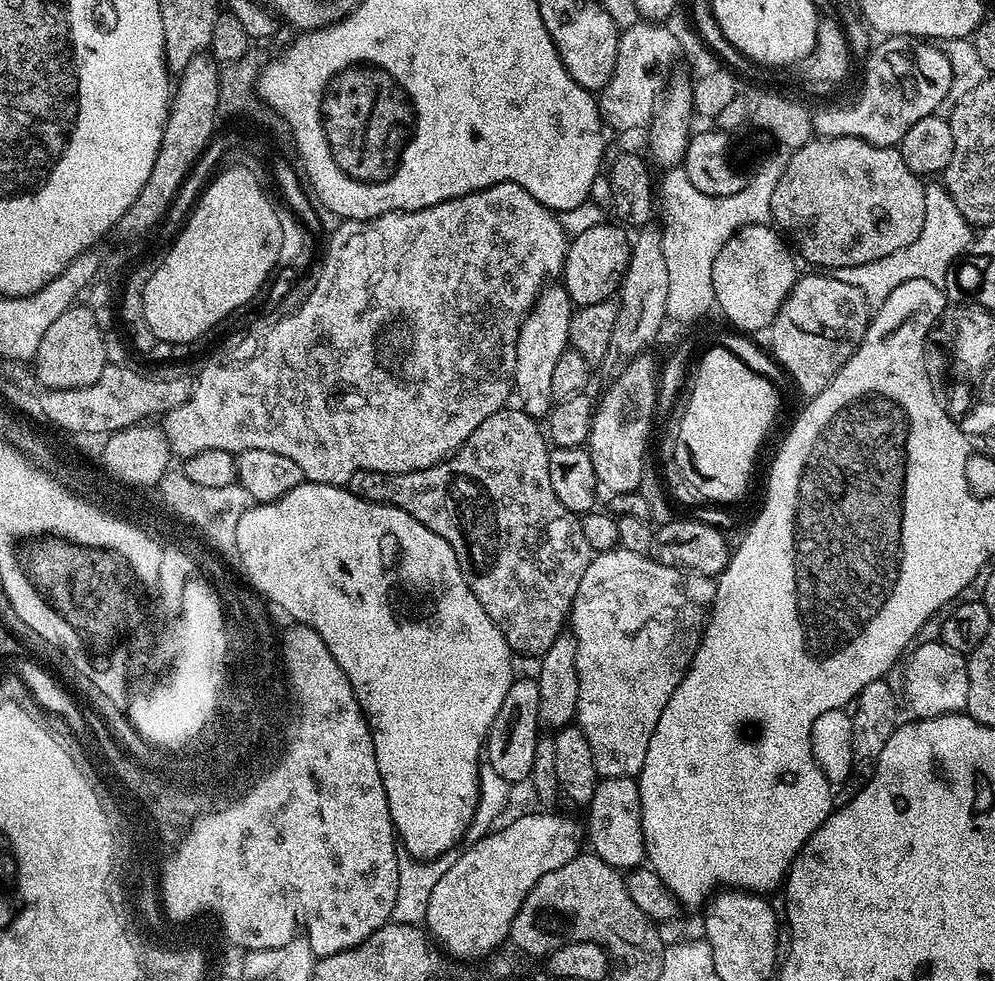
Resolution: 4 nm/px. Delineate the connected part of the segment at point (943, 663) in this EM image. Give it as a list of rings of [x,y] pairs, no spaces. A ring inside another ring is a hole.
[[[939,640],[926,642],[926,646],[912,648],[903,661],[904,668],[904,696],[908,699],[908,708],[916,718],[926,716],[946,716],[960,714],[967,709],[970,698],[970,674],[968,673],[968,656],[958,650],[950,650],[950,646]]]

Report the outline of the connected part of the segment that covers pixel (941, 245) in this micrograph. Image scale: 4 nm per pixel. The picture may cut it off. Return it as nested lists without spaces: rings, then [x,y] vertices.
[[[929,183],[924,190],[926,222],[922,226],[922,234],[918,234],[918,238],[914,238],[914,242],[910,242],[910,246],[906,246],[902,250],[894,250],[894,254],[886,254],[886,258],[878,258],[874,262],[866,262],[862,266],[831,269],[830,274],[834,278],[838,278],[838,282],[846,282],[850,286],[862,290],[869,309],[880,308],[882,302],[886,302],[886,298],[890,298],[891,292],[897,286],[902,286],[902,282],[910,282],[914,278],[922,278],[926,282],[943,285],[948,271],[950,271],[950,276],[954,265],[967,253],[968,246],[974,239],[973,225],[969,224],[966,218],[962,218],[962,210],[958,210],[958,206],[954,206],[954,198],[950,198],[948,189],[944,187],[943,183],[932,183]]]

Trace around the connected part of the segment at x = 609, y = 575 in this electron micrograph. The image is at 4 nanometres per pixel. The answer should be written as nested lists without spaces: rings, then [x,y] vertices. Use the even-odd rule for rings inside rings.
[[[615,547],[610,552],[593,555],[590,566],[586,566],[586,574],[582,574],[582,582],[578,582],[578,592],[572,599],[570,613],[570,635],[576,639],[576,669],[578,670],[578,700],[576,702],[575,723],[586,734],[586,742],[590,742],[590,750],[594,750],[594,766],[597,777],[631,776],[639,777],[642,762],[646,762],[646,746],[650,746],[650,734],[654,734],[654,726],[658,726],[658,718],[662,718],[662,710],[666,710],[666,702],[670,702],[670,694],[678,690],[690,662],[700,645],[712,600],[716,597],[716,580],[697,572],[685,572],[683,568],[671,568],[661,564],[651,555],[639,556],[622,547]]]

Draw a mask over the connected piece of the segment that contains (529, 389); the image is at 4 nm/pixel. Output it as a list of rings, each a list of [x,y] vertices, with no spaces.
[[[552,282],[540,289],[540,296],[535,306],[522,322],[516,347],[516,369],[512,379],[518,396],[520,392],[519,407],[523,408],[526,414],[537,418],[547,417],[548,409],[554,403],[550,390],[550,378],[554,374],[554,366],[558,358],[565,348],[569,347],[568,331],[573,311],[572,299],[569,298],[563,283]]]

